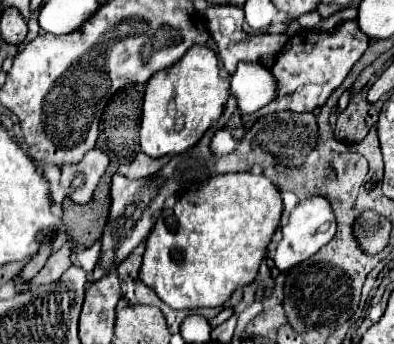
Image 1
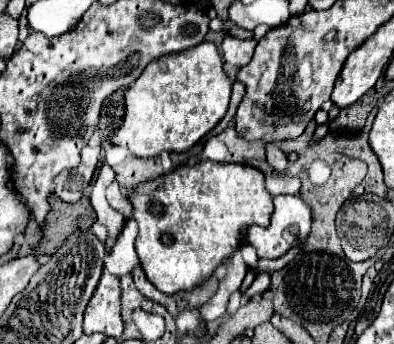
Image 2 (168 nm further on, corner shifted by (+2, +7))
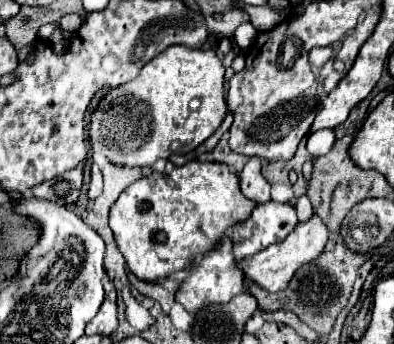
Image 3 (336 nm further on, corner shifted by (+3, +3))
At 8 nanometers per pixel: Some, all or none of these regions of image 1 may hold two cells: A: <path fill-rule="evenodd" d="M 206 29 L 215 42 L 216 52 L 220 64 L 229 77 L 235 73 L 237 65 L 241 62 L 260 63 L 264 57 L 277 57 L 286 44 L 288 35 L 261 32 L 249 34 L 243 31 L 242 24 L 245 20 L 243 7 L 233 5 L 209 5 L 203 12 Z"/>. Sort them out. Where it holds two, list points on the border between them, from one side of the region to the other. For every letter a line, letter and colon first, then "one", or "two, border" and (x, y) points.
A: one

